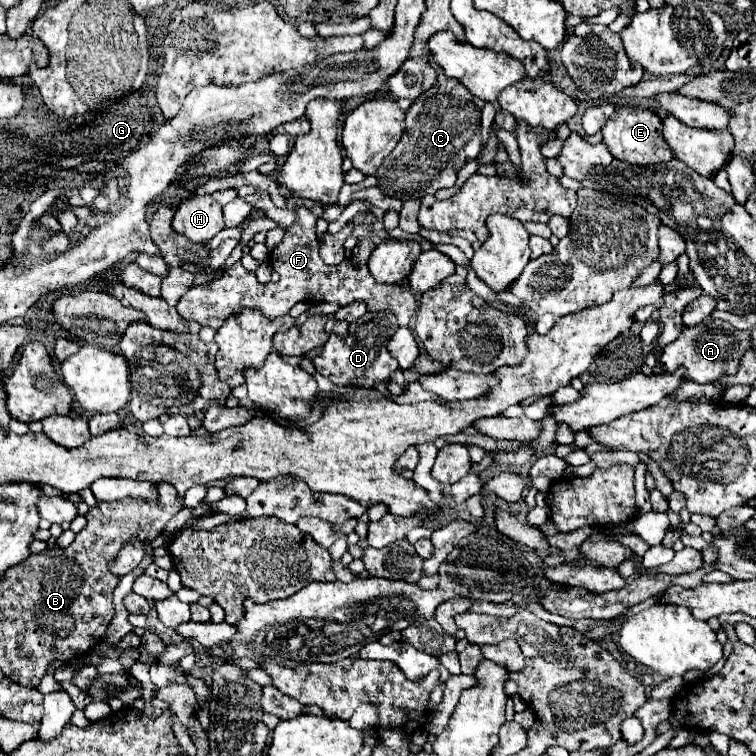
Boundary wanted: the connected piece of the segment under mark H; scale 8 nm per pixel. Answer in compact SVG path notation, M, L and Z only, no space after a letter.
M191 196L177 206L171 226L177 234L201 244L209 242L225 224L221 206L211 196Z

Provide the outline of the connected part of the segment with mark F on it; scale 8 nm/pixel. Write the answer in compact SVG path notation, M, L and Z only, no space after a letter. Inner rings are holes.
M297 206L295 208L297 220L293 226L289 226L285 230L283 240L269 256L269 264L271 268L283 278L279 282L265 282L261 284L257 280L257 276L249 270L245 270L241 266L241 262L233 264L231 268L227 268L227 272L211 282L211 284L199 284L193 286L177 304L177 312L185 318L185 320L197 320L201 326L211 326L211 328L221 328L223 322L237 310L241 308L261 308L263 314L267 314L269 318L277 318L287 314L297 302L339 302L341 306L353 302L353 300L365 300L367 308L377 312L377 310L391 310L397 318L399 318L399 326L407 326L415 308L417 308L417 300L415 294L405 286L405 284L379 284L369 268L367 268L367 260L369 260L369 252L375 248L375 244L367 238L359 238L359 244L353 250L351 260L345 260L339 266L327 266L321 262L319 258L319 241L317 232L315 232L315 220L317 216L305 208L305 206ZM249 302L253 302L255 306L247 306Z

